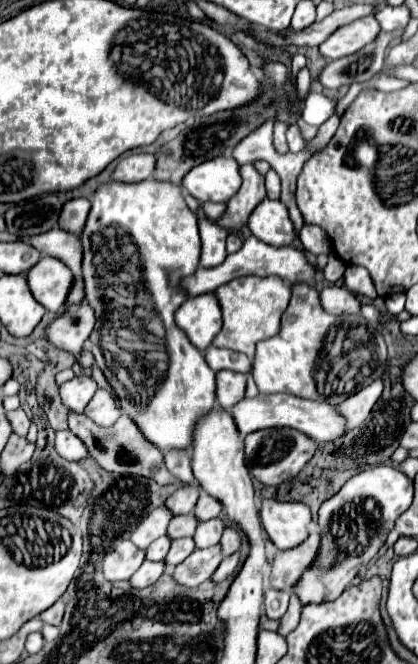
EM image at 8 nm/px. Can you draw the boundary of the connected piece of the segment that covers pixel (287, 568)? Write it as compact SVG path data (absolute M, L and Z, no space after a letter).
M311 528L309 538L299 544L297 548L291 548L287 552L277 552L273 558L273 572L271 572L271 586L275 590L291 590L297 580L301 580L301 572L313 564L317 558L317 548L321 546L321 534L319 528Z

